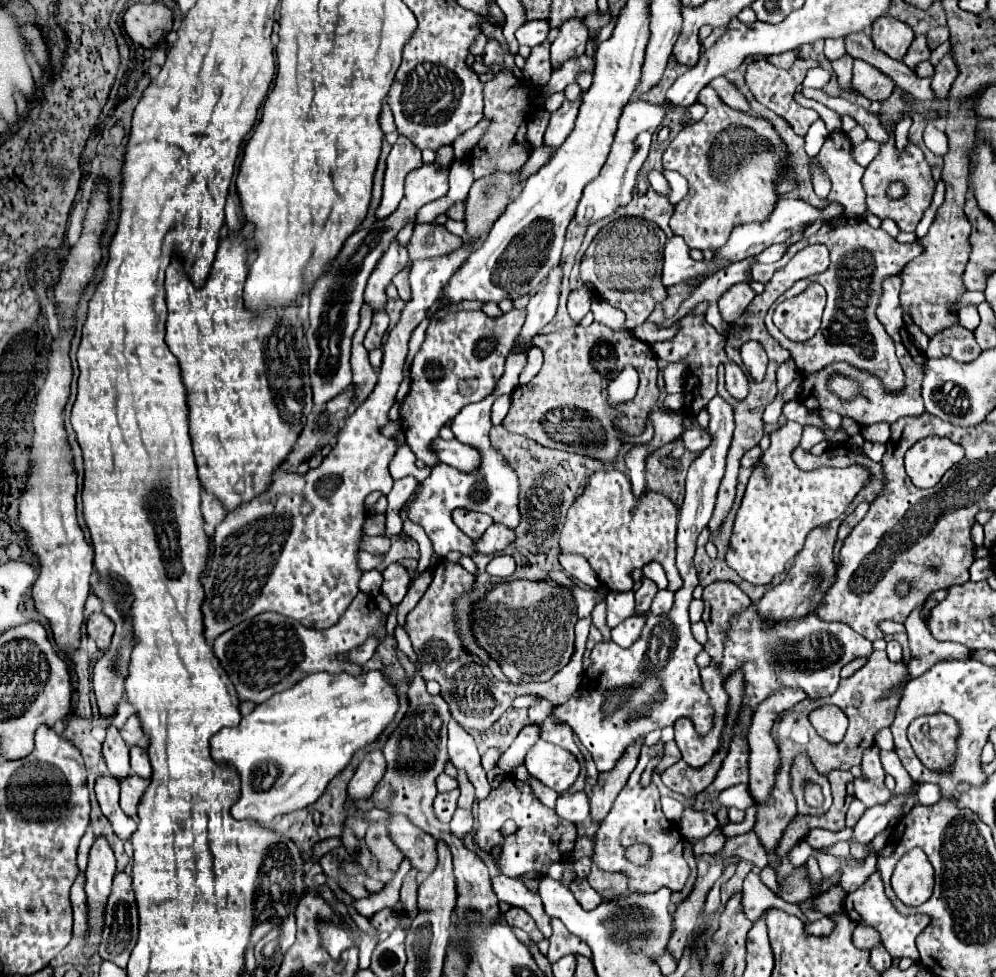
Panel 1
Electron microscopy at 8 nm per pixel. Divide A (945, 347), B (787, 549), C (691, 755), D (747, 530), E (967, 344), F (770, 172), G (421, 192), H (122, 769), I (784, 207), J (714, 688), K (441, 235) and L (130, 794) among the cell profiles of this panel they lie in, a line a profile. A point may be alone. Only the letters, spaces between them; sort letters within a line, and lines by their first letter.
A E
B D
C J
F
G
H
I
K
L

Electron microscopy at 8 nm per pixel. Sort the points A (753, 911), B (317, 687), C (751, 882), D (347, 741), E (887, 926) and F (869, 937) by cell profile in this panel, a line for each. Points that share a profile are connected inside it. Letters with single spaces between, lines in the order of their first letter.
A C
B D
E
F

